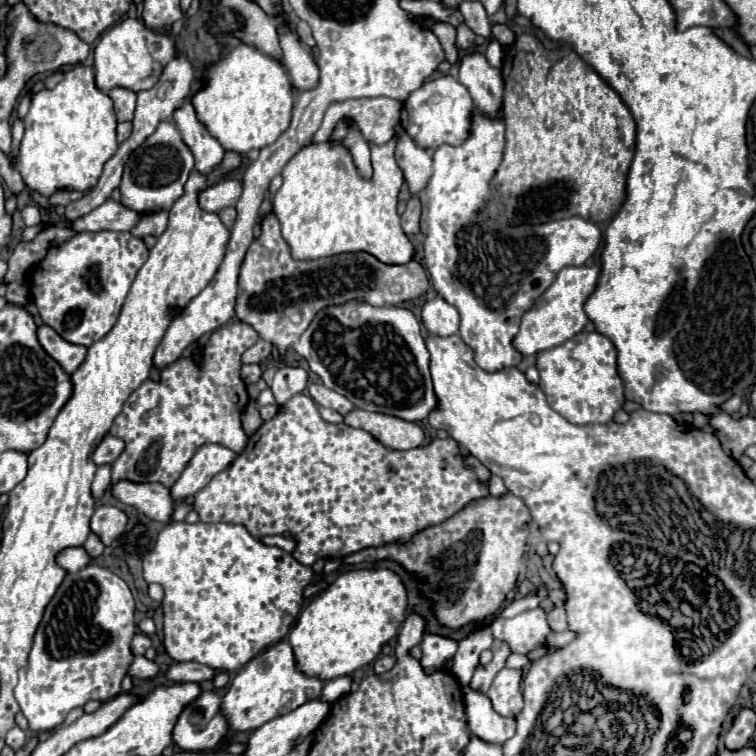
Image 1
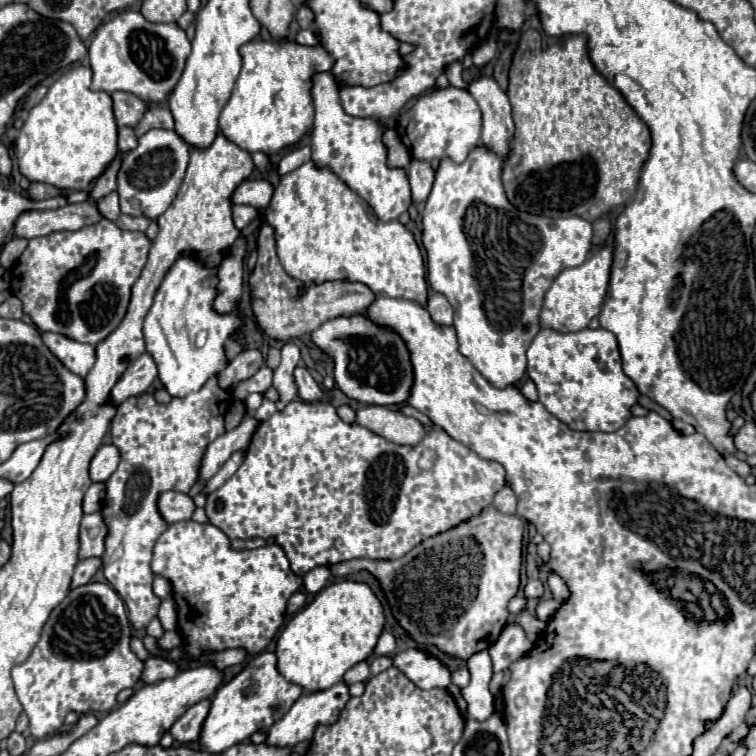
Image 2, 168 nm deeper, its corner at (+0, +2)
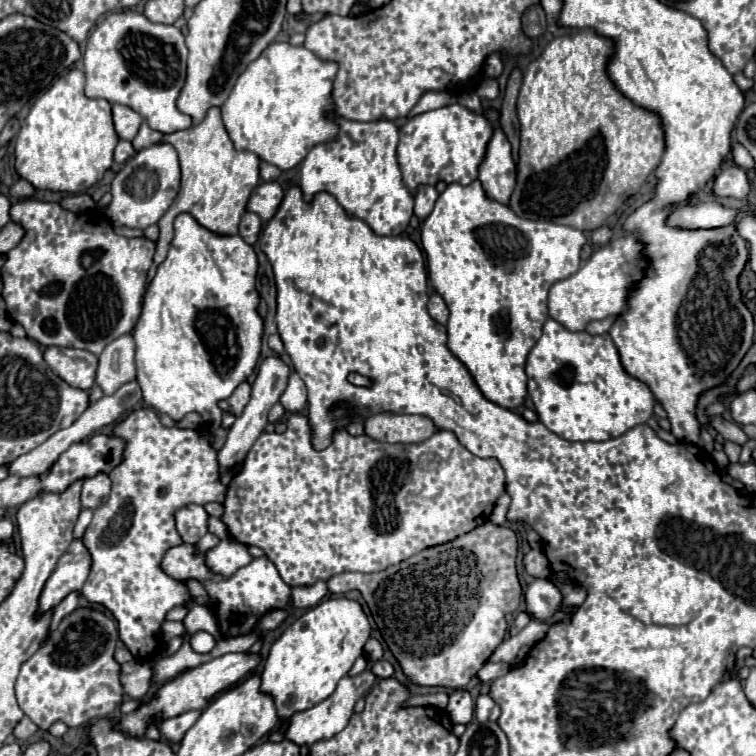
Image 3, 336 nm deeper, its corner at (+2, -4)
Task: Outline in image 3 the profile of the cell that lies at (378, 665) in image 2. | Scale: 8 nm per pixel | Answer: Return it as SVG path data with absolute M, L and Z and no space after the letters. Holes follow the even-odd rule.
M364 670L364 672L360 672L358 676L344 676L344 678L338 682L338 686L336 686L336 690L334 690L334 694L332 694L330 698L322 700L322 702L316 704L314 708L304 710L304 712L298 712L298 714L294 714L294 716L290 718L292 722L290 722L288 730L286 730L286 738L292 740L294 744L302 746L302 744L314 744L314 742L318 742L318 740L332 738L334 734L342 732L342 730L346 728L350 716L354 714L354 704L372 688L374 682L376 682L376 676L374 676L370 670Z

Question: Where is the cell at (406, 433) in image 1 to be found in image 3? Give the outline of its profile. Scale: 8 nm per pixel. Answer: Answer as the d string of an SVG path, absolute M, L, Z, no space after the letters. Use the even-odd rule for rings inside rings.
M378 414L364 420L364 430L366 436L378 442L412 444L412 442L428 440L436 432L436 426L426 416Z

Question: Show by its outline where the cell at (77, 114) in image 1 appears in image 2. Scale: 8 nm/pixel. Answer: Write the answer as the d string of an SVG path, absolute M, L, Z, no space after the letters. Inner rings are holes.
M76 66L58 78L36 104L16 138L20 172L30 182L52 184L60 190L88 190L118 154L116 120L112 98L106 92L90 90L92 70Z

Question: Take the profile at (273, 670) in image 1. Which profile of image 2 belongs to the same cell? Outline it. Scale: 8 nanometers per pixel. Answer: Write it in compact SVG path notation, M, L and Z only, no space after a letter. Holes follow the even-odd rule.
M262 652L254 656L240 674L236 674L230 682L224 682L214 694L210 714L202 726L200 744L208 752L222 752L250 738L254 732L268 730L290 710L290 706L300 698L302 692L302 686L288 682L280 674L278 658L274 652Z

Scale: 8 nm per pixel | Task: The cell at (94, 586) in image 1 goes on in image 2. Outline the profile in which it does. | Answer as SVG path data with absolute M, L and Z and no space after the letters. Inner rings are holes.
M88 582L68 592L68 596L50 612L50 618L46 620L42 636L34 646L30 658L22 664L12 666L16 698L20 700L22 712L30 718L32 736L48 738L58 734L66 714L72 710L80 714L108 712L116 706L118 692L122 688L132 688L140 680L144 668L144 662L130 650L130 636L132 626L126 614L126 606L108 582Z

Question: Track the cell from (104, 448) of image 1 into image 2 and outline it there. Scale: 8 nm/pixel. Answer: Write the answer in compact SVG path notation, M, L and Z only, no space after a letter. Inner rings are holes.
M102 444L89 466L92 482L106 482L120 462L120 450L114 444Z

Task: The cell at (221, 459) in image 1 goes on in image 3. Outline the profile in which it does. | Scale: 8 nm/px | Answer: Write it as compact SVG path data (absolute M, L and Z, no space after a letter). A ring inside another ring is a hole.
M268 356L262 360L260 368L258 368L258 374L256 374L256 380L252 384L252 396L250 396L250 402L248 406L244 408L242 416L236 418L236 422L232 424L232 428L228 430L228 438L226 438L226 444L224 448L218 452L218 464L220 468L226 468L226 470L232 470L236 464L240 464L246 454L250 452L252 444L256 442L256 438L262 434L264 426L268 424L268 412L270 408L280 400L282 392L286 390L286 384L288 384L288 376L290 376L290 368L288 364L284 364L282 358L278 356Z

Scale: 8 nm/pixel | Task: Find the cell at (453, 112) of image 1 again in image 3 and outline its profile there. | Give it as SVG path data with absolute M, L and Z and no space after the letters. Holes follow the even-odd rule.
M450 104L410 118L400 128L398 142L398 164L402 170L402 180L406 180L404 184L410 190L410 194L416 194L420 184L472 184L478 178L478 168L484 160L486 146L492 134L494 128L482 114L474 114L460 104Z

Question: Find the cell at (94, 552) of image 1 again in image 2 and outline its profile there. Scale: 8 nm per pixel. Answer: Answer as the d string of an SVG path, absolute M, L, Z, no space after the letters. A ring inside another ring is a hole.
M92 556L92 558L86 558L86 560L80 560L76 564L76 570L74 570L74 578L72 578L72 586L80 586L84 582L90 582L92 576L96 574L96 570L102 566L102 560Z

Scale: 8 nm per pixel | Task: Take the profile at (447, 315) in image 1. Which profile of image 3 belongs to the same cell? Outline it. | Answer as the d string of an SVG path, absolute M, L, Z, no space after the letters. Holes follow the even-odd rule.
M432 294L430 300L428 300L428 314L440 322L440 324L446 324L448 322L448 306L446 302L442 300L440 294Z

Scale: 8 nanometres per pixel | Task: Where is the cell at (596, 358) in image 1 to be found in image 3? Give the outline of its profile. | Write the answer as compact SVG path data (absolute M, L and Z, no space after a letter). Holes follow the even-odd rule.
M548 318L542 326L542 338L536 342L536 346L528 354L526 362L526 374L528 374L528 396L534 402L534 410L538 414L538 420L558 434L564 440L570 442L588 442L588 440L610 440L622 436L626 430L644 424L652 416L652 408L656 404L656 398L652 390L640 382L638 378L632 378L620 364L618 350L610 338L610 334L592 336L588 332L570 332L560 322Z

